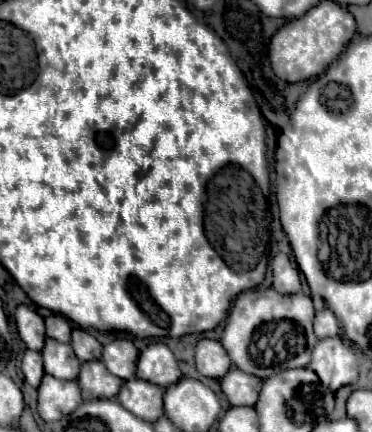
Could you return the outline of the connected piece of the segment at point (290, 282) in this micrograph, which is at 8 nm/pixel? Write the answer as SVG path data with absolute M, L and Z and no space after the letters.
M276 254L270 262L272 266L272 288L280 294L300 292L300 272L288 254Z

